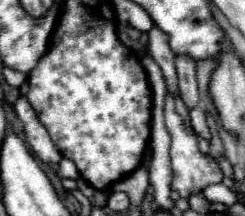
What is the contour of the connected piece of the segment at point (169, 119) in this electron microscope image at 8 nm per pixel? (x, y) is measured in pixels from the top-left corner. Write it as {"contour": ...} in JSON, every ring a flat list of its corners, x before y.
{"contour":[[168,94,166,96,166,106,164,106,164,124,166,124,166,130,170,132,170,138,172,138,172,146,170,146,170,158,172,158,172,172,174,172,174,178,172,178,172,190,176,190,182,198,188,198,190,194,198,194,202,192,206,186,210,184,218,184,222,182,224,174,218,166,218,162,208,156,208,154,202,154,200,148,198,148,198,138,194,134,194,130,182,120,182,116,176,112,174,108,174,98]]}

